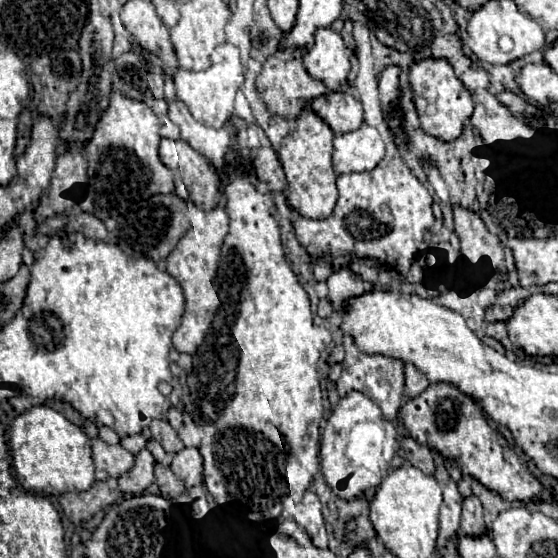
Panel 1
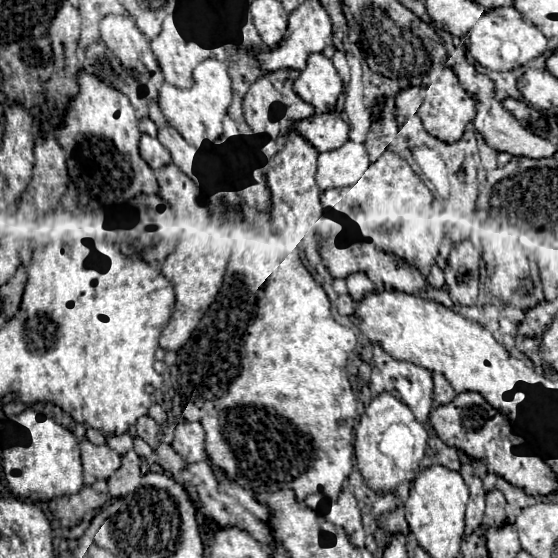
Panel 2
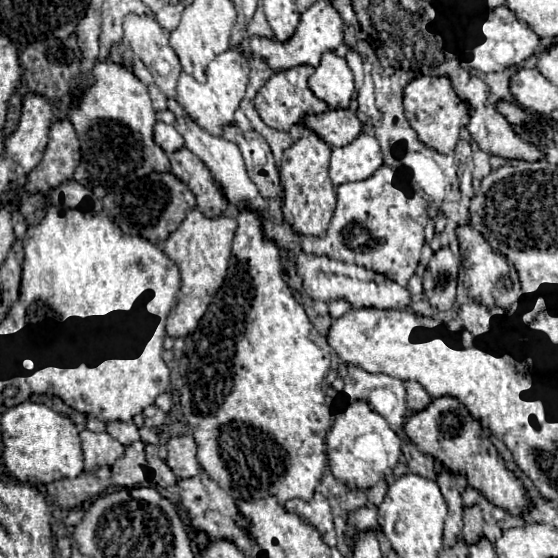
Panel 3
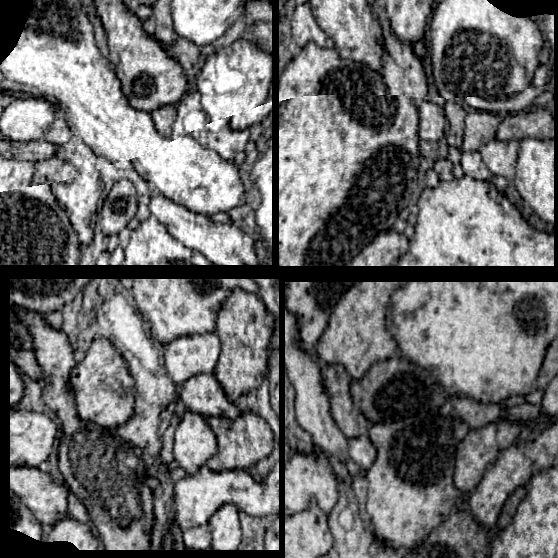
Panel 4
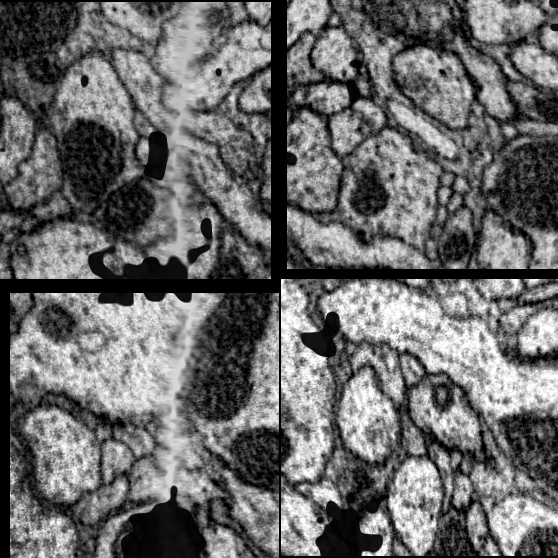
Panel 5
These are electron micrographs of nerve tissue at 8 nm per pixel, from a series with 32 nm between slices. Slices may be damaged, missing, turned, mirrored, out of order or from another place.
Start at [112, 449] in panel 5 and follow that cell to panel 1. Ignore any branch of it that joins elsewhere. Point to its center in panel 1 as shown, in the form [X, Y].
[109, 461]

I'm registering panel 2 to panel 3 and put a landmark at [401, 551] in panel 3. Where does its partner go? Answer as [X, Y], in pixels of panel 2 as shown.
[426, 542]

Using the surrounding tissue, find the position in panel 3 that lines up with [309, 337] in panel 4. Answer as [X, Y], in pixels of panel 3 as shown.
[245, 229]

